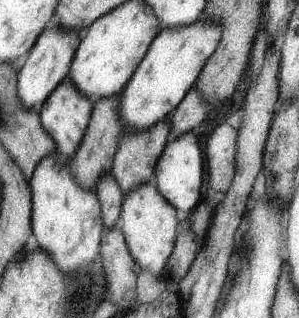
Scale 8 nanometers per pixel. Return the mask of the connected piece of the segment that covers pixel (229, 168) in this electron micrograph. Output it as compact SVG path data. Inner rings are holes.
M227 123L218 125L208 137L208 183L210 189L226 193L235 176L237 129Z

